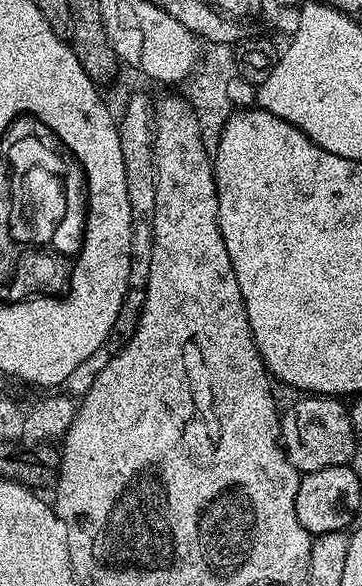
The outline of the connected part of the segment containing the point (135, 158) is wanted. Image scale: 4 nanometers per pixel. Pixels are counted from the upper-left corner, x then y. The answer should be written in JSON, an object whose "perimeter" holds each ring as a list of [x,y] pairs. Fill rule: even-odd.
{"perimeter":[[[142,92],[132,95],[126,110],[118,120],[118,132],[124,171],[127,179],[128,200],[131,202],[131,252],[130,288],[145,288],[148,270],[152,266],[152,246],[154,242],[154,207],[156,206],[156,186],[154,185],[153,151],[153,103]]]}

